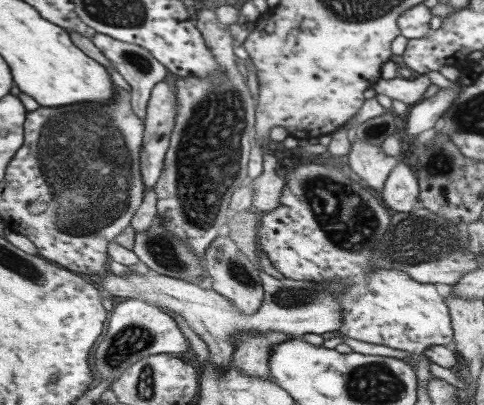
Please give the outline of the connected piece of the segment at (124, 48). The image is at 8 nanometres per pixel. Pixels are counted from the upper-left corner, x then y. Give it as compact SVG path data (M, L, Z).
M96 33L93 36L93 43L110 59L110 62L118 69L118 72L123 75L125 80L131 86L132 108L136 110L136 114L140 118L147 117L147 106L154 90L154 87L162 80L166 80L168 76L168 68L162 64L152 53L143 46L127 43L116 40L112 36L104 33Z

